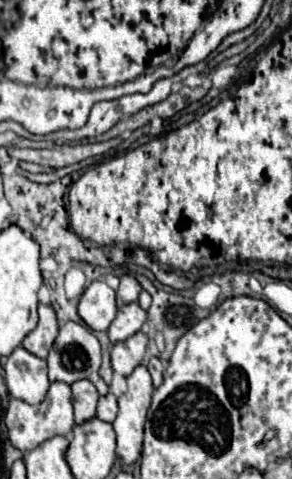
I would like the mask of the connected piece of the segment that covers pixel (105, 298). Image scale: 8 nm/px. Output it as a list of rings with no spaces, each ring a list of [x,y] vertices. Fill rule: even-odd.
[[[104,280],[92,282],[80,298],[78,314],[92,330],[106,330],[116,316],[114,290]]]

